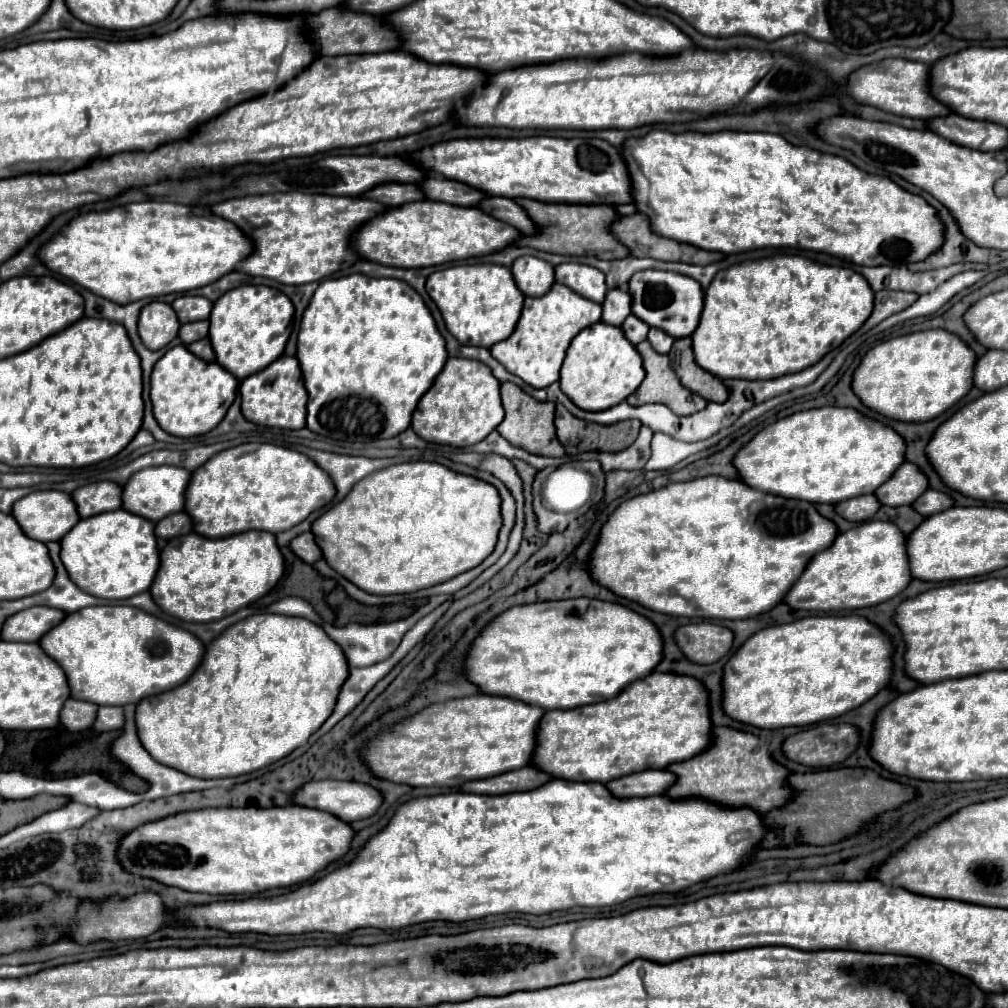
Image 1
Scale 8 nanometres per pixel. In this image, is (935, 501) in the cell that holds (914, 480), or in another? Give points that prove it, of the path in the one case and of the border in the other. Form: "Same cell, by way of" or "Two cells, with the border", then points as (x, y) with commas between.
Two cells, with the border (912, 505), (928, 489)

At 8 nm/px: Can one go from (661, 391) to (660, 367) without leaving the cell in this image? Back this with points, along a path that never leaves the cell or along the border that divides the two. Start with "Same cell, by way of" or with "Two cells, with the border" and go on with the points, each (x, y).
Same cell, by way of (657, 379)

